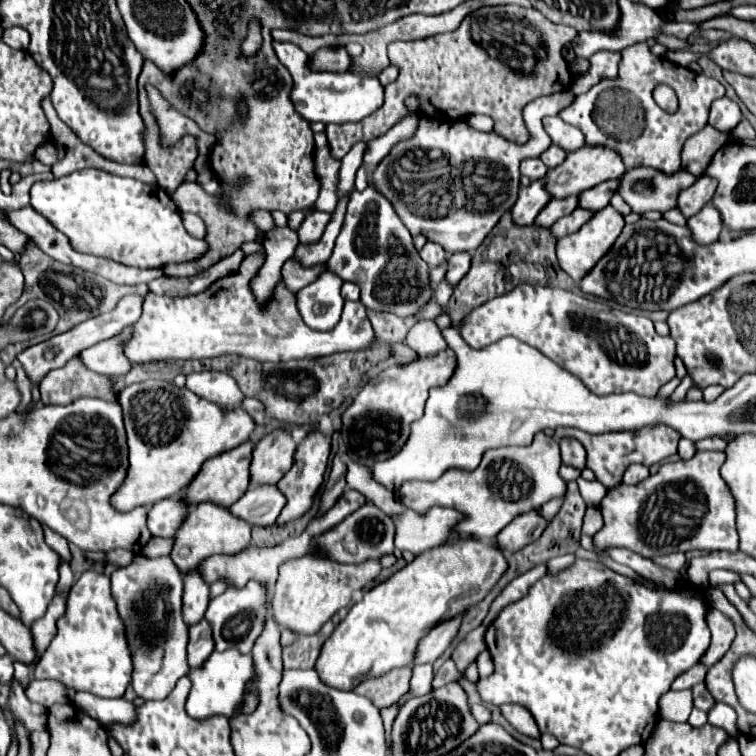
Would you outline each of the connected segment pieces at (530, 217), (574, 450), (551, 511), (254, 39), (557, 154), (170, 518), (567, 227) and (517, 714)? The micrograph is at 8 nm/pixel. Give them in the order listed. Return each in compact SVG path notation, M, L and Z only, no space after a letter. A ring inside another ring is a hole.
M535 180L527 188L521 188L519 198L517 198L515 206L511 208L511 214L523 226L533 224L537 214L547 206L549 200L551 200L551 194L545 190L545 182L543 180Z
M563 438L559 442L559 446L561 446L563 464L569 464L569 466L573 466L577 470L585 470L585 448L577 440Z
M553 498L553 500L549 500L547 504L543 504L543 506L541 506L543 516L547 516L547 520L551 520L551 518L559 512L561 504L563 504L563 498Z
M251 22L249 24L249 34L247 34L247 40L243 42L243 54L245 56L251 56L251 54L255 54L255 52L251 52L251 50L259 50L259 46L261 46L261 26L259 26L259 22Z
M551 144L551 146L549 146L549 148L547 148L539 158L543 160L543 164L545 164L545 162L559 162L559 164L563 164L565 156L567 156L567 152L565 152L563 148Z
M185 496L165 498L153 504L147 518L147 526L151 528L153 536L173 538L183 520L187 518L187 514L189 514L189 504L185 502Z
M575 208L575 212L563 216L561 220L557 220L553 226L551 226L551 232L555 232L557 238L563 238L567 234L573 234L575 230L579 230L587 220L591 220L595 212L593 210L585 210L585 208Z
M505 704L505 706L501 706L501 712L521 734L531 736L531 738L541 736L533 714L525 706L521 706L521 704Z

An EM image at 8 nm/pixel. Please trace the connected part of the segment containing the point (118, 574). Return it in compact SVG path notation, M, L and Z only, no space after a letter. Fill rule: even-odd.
M141 556L135 564L121 566L111 574L111 594L117 604L117 612L125 626L127 644L133 652L133 682L137 696L145 700L163 700L177 684L179 678L187 676L187 642L189 628L183 620L181 594L183 574L169 556L145 558ZM155 654L163 654L161 662Z

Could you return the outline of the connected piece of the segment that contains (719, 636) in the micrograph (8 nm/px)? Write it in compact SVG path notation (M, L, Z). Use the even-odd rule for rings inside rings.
M711 608L711 612L707 614L707 624L711 628L711 646L709 650L703 654L701 664L713 666L715 662L719 662L725 652L729 650L733 638L735 638L735 626L731 622L731 618L727 618L725 614L721 614L719 610Z

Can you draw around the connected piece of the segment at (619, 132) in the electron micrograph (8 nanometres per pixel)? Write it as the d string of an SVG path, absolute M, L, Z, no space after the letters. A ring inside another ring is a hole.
M641 42L641 44L633 44L631 48L623 50L623 60L619 62L619 78L617 80L599 82L589 92L577 96L573 100L573 104L567 106L559 116L567 124L577 126L585 134L585 142L589 146L591 144L607 144L607 146L615 148L617 152L621 152L627 170L647 166L647 168L655 168L655 170L665 172L665 174L675 174L681 170L681 160L679 160L681 156L679 154L681 154L685 140L689 136L697 134L701 128L705 128L709 106L717 98L723 98L723 96L725 96L725 88L715 78L709 78L705 74L695 74L693 70L683 68L683 66L675 66L669 60L655 56L649 50L647 42ZM659 84L667 84L675 90L675 94L679 98L679 110L675 114L667 114L665 110L661 110L655 104L653 88ZM609 90L621 90L621 92L629 94L629 104L633 108L639 106L635 118L623 118L625 124L621 128L613 126L615 130L603 128L595 118L599 94L609 92Z

